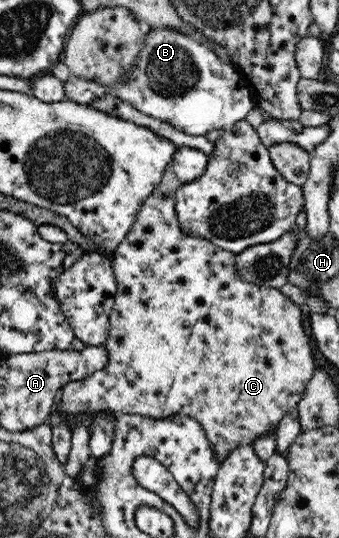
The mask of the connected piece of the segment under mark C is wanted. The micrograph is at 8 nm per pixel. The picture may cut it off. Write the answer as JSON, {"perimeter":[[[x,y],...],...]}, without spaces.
{"perimeter":[[[153,191],[151,197],[141,205],[137,213],[137,221],[127,235],[127,238],[119,244],[114,253],[113,270],[119,282],[119,289],[115,295],[115,307],[109,319],[109,339],[105,341],[105,346],[111,354],[109,365],[102,371],[97,371],[83,380],[75,380],[63,386],[59,399],[59,408],[63,412],[96,412],[99,410],[111,410],[120,414],[139,414],[151,416],[155,419],[163,419],[165,416],[173,414],[183,414],[191,416],[199,423],[203,424],[207,438],[211,440],[213,450],[219,456],[219,463],[226,456],[226,453],[241,442],[255,441],[261,434],[275,433],[277,425],[286,413],[297,407],[299,400],[309,381],[317,369],[311,349],[311,339],[305,333],[301,309],[293,304],[293,301],[283,296],[278,289],[271,289],[264,285],[251,285],[239,280],[234,276],[233,262],[234,254],[221,249],[207,241],[207,239],[187,236],[179,230],[176,213],[174,210],[174,198],[167,199]]]}

